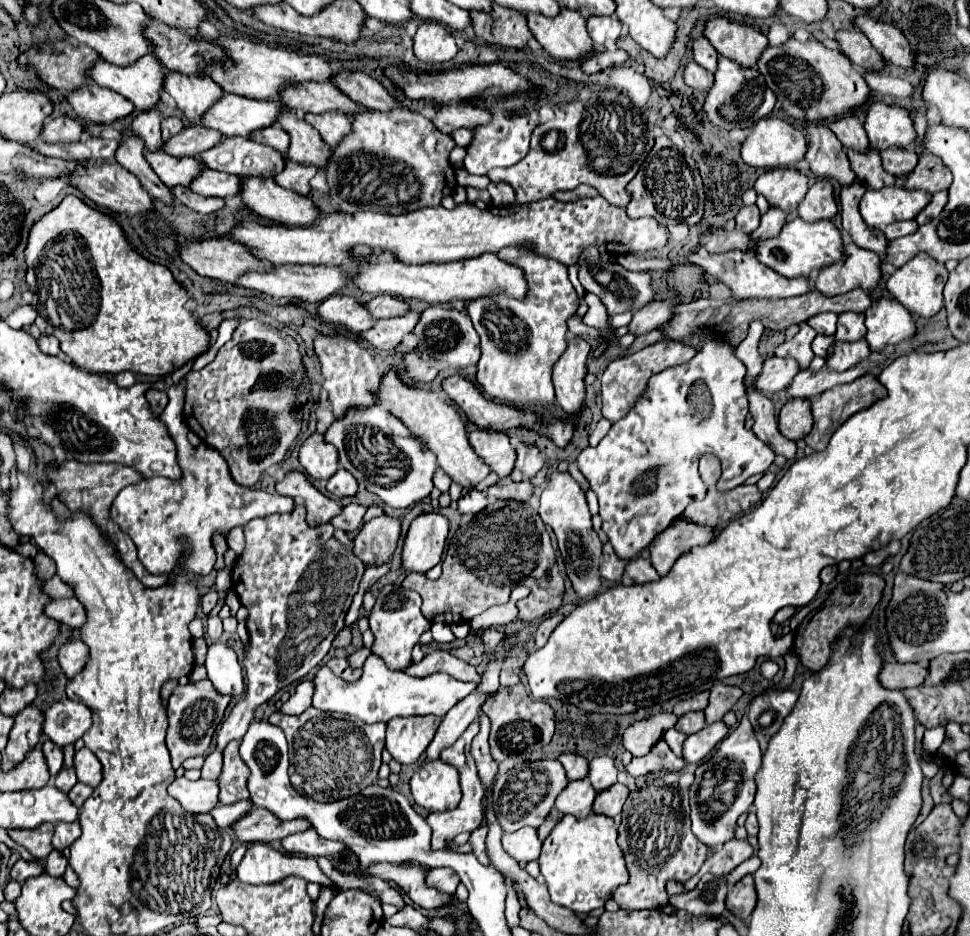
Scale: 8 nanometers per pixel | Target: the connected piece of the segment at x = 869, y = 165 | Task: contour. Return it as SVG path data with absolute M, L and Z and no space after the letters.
M871 150L869 154L861 154L861 152L847 152L849 160L851 160L851 170L855 172L855 176L865 182L867 188L871 190L881 190L885 186L893 186L895 184L895 176L887 174L881 166L881 156L879 152Z

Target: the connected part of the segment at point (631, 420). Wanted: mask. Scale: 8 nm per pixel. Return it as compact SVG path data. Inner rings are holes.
M709 336L689 364L673 366L657 376L651 376L645 392L637 398L627 416L613 422L609 434L597 446L587 446L579 452L575 462L599 498L603 532L609 536L617 556L639 556L655 540L655 536L685 510L687 502L703 500L707 496L707 484L701 480L697 470L697 460L703 454L713 454L721 460L723 474L715 484L719 492L729 492L745 484L747 478L765 472L773 464L775 452L753 432L745 430L745 416L749 412L747 388L743 384L745 364L737 360L733 352L733 346L725 340Z

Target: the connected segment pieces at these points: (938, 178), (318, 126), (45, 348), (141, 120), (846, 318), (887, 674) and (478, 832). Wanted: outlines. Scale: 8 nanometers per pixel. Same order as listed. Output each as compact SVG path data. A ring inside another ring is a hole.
M923 152L919 156L917 168L913 170L913 174L905 178L903 186L909 190L925 190L929 194L935 194L941 190L949 190L951 182L953 182L951 170L945 168L945 164L937 156Z
M327 112L321 116L305 114L305 120L321 134L321 138L331 148L335 148L351 132L351 126L353 126L353 118L339 114L339 112Z
M41 336L39 338L39 348L43 354L49 354L49 356L61 356L61 348L57 344L57 338L53 336Z
M151 110L151 112L139 114L131 124L133 134L145 142L145 150L149 150L149 152L159 152L161 144L163 144L159 120L161 120L159 112Z
M855 312L839 314L835 340L841 340L841 342L859 342L859 340L865 338L865 332L867 332L867 328L863 324L863 314L855 314Z
M911 662L911 664L883 664L879 672L879 684L887 690L901 690L901 688L913 688L915 684L921 684L921 680L927 676L927 668L923 664Z
M483 824L471 832L469 844L471 844L473 854L477 856L477 860L487 866L487 864L489 864L489 858L485 856L485 828L483 828Z

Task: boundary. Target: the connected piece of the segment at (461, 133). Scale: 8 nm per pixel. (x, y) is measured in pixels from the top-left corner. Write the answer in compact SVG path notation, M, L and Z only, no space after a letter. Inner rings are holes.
M461 128L461 130L453 132L451 136L453 136L453 140L455 140L455 144L457 144L457 146L469 146L469 144L473 142L475 132L473 132L473 130L465 130L465 128Z

